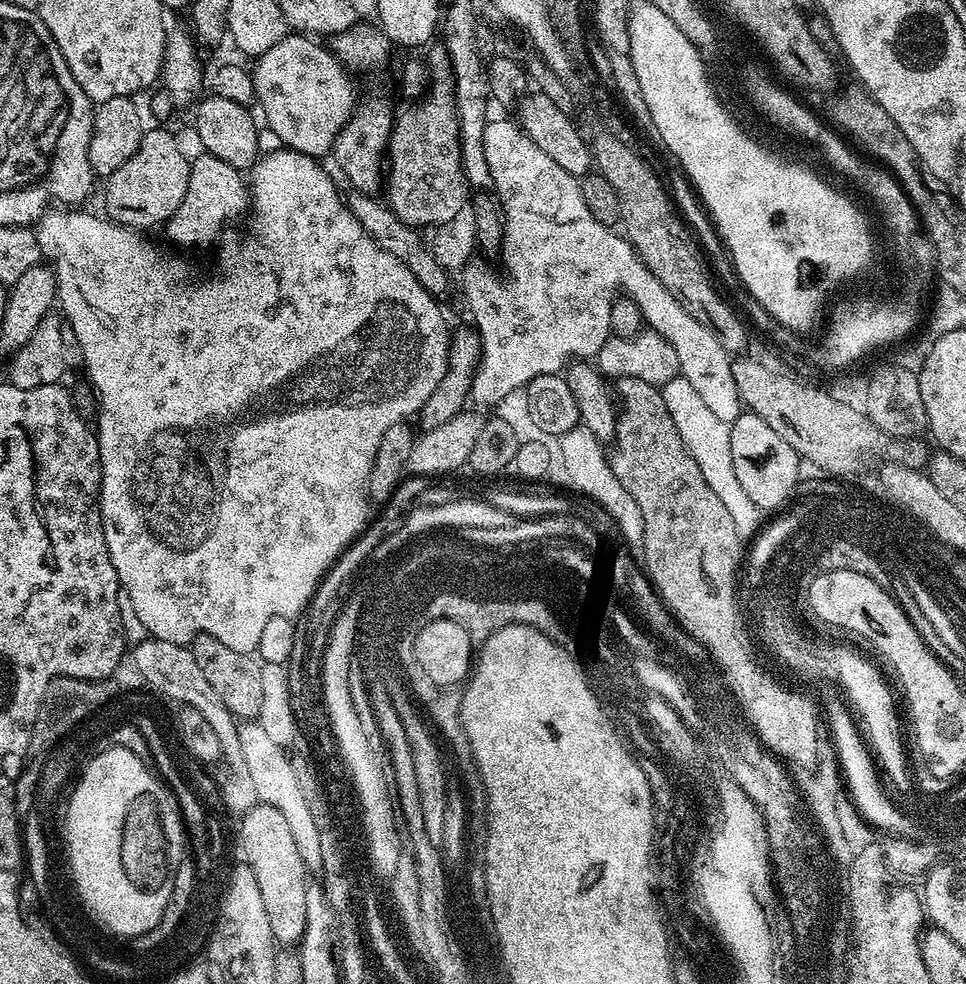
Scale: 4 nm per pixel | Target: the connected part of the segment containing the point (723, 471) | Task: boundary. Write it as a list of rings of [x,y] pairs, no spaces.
[[[678,375],[670,382],[662,386],[666,410],[670,410],[670,418],[674,418],[674,426],[678,426],[678,434],[682,436],[696,436],[696,452],[700,452],[699,464],[712,464],[712,484],[710,490],[718,494],[722,506],[726,506],[726,511],[730,514],[730,519],[734,521],[734,530],[738,530],[738,538],[742,542],[748,542],[761,531],[762,513],[754,502],[742,491],[742,485],[738,483],[738,477],[734,475],[734,462],[730,459],[730,426],[722,422],[722,418],[717,418],[713,412],[706,407],[706,402],[702,402],[686,382],[686,378]]]

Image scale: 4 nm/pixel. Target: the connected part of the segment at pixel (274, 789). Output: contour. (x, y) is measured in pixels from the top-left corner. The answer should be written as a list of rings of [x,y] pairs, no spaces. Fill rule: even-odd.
[[[244,722],[238,730],[238,742],[242,742],[244,755],[243,769],[250,774],[250,782],[254,782],[256,799],[261,804],[274,806],[279,810],[290,825],[294,833],[294,842],[298,845],[298,854],[302,854],[304,864],[310,870],[319,869],[323,862],[324,853],[320,848],[321,827],[316,826],[316,816],[312,813],[312,804],[308,801],[308,792],[292,765],[292,760],[287,756],[286,748],[273,742],[262,730],[257,722]]]

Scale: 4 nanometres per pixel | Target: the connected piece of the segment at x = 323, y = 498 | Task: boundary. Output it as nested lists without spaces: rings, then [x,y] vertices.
[[[281,150],[281,151],[278,151],[278,152],[270,152],[270,153],[267,153],[267,154],[264,154],[264,155],[261,155],[261,156],[260,156],[260,157],[259,157],[259,159],[257,159],[257,161],[256,161],[256,163],[255,163],[255,165],[254,165],[254,167],[253,167],[253,168],[252,168],[252,169],[251,169],[251,172],[250,172],[250,175],[252,175],[252,180],[251,180],[251,176],[250,176],[250,196],[251,196],[251,199],[252,199],[252,200],[253,200],[253,201],[254,201],[254,212],[255,212],[255,208],[256,208],[256,217],[254,217],[254,218],[253,218],[253,220],[252,220],[252,229],[250,229],[250,230],[249,230],[249,232],[248,232],[248,233],[246,233],[246,234],[245,234],[245,236],[244,236],[244,237],[242,237],[242,238],[241,238],[241,240],[228,240],[228,241],[226,241],[226,240],[227,240],[227,239],[225,239],[225,240],[224,240],[224,241],[223,241],[223,243],[221,243],[221,244],[220,244],[220,245],[219,245],[219,248],[220,248],[220,247],[221,247],[221,248],[220,248],[220,269],[218,269],[218,270],[217,270],[217,272],[216,272],[216,276],[208,276],[208,277],[206,277],[206,278],[205,278],[205,280],[191,280],[191,278],[190,278],[190,277],[188,277],[188,264],[187,264],[187,262],[186,262],[186,261],[184,261],[184,260],[183,260],[183,258],[182,258],[182,257],[180,257],[180,256],[171,256],[171,254],[170,254],[170,253],[168,253],[168,252],[163,252],[163,250],[162,250],[162,249],[160,249],[160,248],[155,248],[155,246],[154,246],[154,245],[152,245],[152,244],[151,244],[151,242],[150,242],[150,241],[148,241],[148,240],[147,240],[147,238],[146,238],[146,237],[144,237],[144,236],[147,236],[147,235],[144,235],[144,234],[141,234],[141,233],[140,233],[140,232],[139,232],[139,231],[135,231],[135,233],[134,233],[134,235],[132,235],[132,276],[100,276],[100,284],[56,284],[56,298],[57,298],[57,301],[58,301],[58,308],[61,308],[61,310],[60,310],[60,309],[59,309],[59,311],[60,311],[60,312],[61,312],[61,313],[62,313],[62,316],[63,316],[63,319],[64,319],[64,320],[65,320],[65,321],[66,321],[66,323],[68,323],[68,325],[69,325],[69,326],[70,326],[70,327],[71,327],[71,328],[72,328],[72,329],[73,329],[73,330],[74,330],[74,338],[75,338],[75,339],[76,339],[76,347],[77,347],[77,349],[78,349],[78,352],[79,352],[79,355],[81,355],[81,354],[82,354],[82,355],[84,355],[84,364],[85,364],[85,366],[86,366],[86,367],[88,367],[88,376],[89,376],[89,378],[90,378],[90,379],[92,379],[92,384],[93,384],[93,386],[94,386],[94,387],[96,387],[96,396],[97,396],[97,398],[98,398],[98,399],[100,399],[100,428],[99,428],[99,424],[98,424],[98,431],[97,431],[97,432],[96,432],[96,441],[98,441],[98,442],[99,442],[99,443],[100,443],[100,521],[101,521],[101,522],[102,522],[102,526],[103,526],[103,527],[104,527],[104,537],[105,537],[105,538],[106,538],[106,546],[107,546],[107,547],[108,547],[108,553],[109,553],[109,554],[110,554],[110,562],[114,562],[114,570],[115,570],[115,571],[116,571],[116,573],[117,573],[117,574],[118,574],[118,578],[119,578],[119,579],[120,579],[120,587],[121,587],[121,589],[123,589],[123,591],[126,591],[126,592],[128,592],[128,593],[129,593],[129,594],[130,594],[130,602],[131,602],[131,603],[132,603],[132,604],[133,604],[133,606],[134,606],[134,614],[138,614],[138,622],[142,622],[142,626],[143,626],[143,627],[144,627],[144,631],[145,631],[145,633],[147,633],[147,635],[148,635],[148,636],[149,636],[149,637],[151,637],[151,639],[153,639],[153,640],[161,640],[161,641],[162,641],[162,642],[174,642],[174,643],[175,643],[175,644],[182,644],[182,645],[185,645],[185,646],[188,646],[188,645],[191,645],[191,642],[192,642],[192,639],[194,639],[194,638],[195,638],[195,637],[196,637],[196,636],[201,636],[201,635],[202,635],[202,633],[204,633],[204,632],[205,632],[205,633],[206,633],[206,634],[210,634],[210,635],[211,635],[211,636],[213,636],[213,637],[214,637],[214,638],[218,638],[218,642],[223,642],[223,643],[224,643],[224,644],[225,644],[225,645],[226,645],[226,646],[230,646],[230,650],[238,650],[238,651],[239,651],[239,652],[247,652],[247,653],[249,653],[249,654],[252,654],[252,653],[255,653],[255,652],[256,652],[256,651],[257,651],[257,649],[259,649],[259,646],[260,646],[260,639],[261,639],[261,638],[262,638],[262,630],[266,630],[266,622],[270,622],[270,618],[286,618],[286,619],[287,619],[287,620],[292,620],[292,619],[293,619],[293,618],[296,618],[296,615],[298,615],[298,614],[299,614],[299,612],[300,612],[300,611],[301,611],[301,612],[300,612],[300,614],[301,614],[301,613],[303,613],[303,612],[304,612],[304,611],[305,611],[305,609],[307,609],[307,608],[308,608],[308,607],[309,607],[309,604],[310,604],[310,603],[311,603],[311,601],[312,601],[312,598],[313,598],[313,596],[314,596],[314,595],[315,595],[315,593],[316,593],[316,589],[317,589],[317,585],[318,585],[318,584],[320,584],[320,582],[321,582],[321,581],[322,581],[322,580],[323,580],[323,579],[324,579],[324,577],[325,577],[325,575],[326,575],[326,573],[327,573],[327,572],[328,572],[328,571],[329,571],[329,569],[330,569],[330,568],[332,568],[332,566],[333,566],[333,565],[334,565],[334,564],[335,564],[335,562],[336,562],[336,561],[337,561],[337,560],[338,560],[338,559],[340,559],[340,557],[341,557],[341,556],[342,556],[342,555],[343,555],[343,554],[344,554],[344,553],[345,553],[345,551],[346,551],[346,549],[347,549],[347,548],[348,548],[348,547],[349,547],[349,545],[351,545],[351,544],[352,544],[352,543],[353,543],[353,541],[355,541],[355,540],[356,540],[356,539],[357,539],[357,537],[359,537],[359,536],[360,536],[360,535],[361,535],[361,533],[363,533],[363,532],[364,532],[364,531],[365,531],[365,528],[366,528],[366,525],[367,525],[367,524],[368,524],[368,523],[369,523],[369,520],[370,520],[370,517],[369,517],[369,518],[368,518],[368,506],[369,506],[369,507],[370,507],[370,499],[369,499],[369,496],[368,496],[368,479],[369,479],[369,478],[370,478],[370,472],[371,472],[371,464],[372,464],[372,463],[373,463],[373,462],[374,462],[374,456],[375,456],[375,451],[376,451],[376,450],[378,450],[378,446],[379,446],[379,443],[380,443],[380,442],[381,442],[381,441],[382,441],[382,434],[385,434],[385,432],[386,432],[386,430],[389,430],[389,429],[390,429],[390,426],[394,426],[394,424],[395,424],[395,423],[398,423],[398,422],[400,422],[400,421],[407,421],[407,420],[408,420],[408,419],[409,419],[409,418],[410,418],[410,417],[408,417],[408,416],[412,416],[412,417],[415,417],[415,416],[416,416],[416,415],[417,415],[417,413],[419,413],[419,411],[420,411],[420,408],[421,408],[421,406],[423,406],[423,405],[424,405],[424,403],[425,403],[425,402],[426,402],[426,398],[430,398],[430,394],[434,394],[434,390],[435,390],[435,388],[436,388],[436,387],[438,387],[438,382],[442,382],[442,374],[446,374],[446,370],[447,370],[447,369],[448,369],[448,342],[449,342],[449,339],[450,339],[450,327],[449,327],[449,328],[448,328],[448,324],[447,324],[447,322],[446,322],[446,321],[444,321],[444,316],[443,316],[443,314],[442,314],[442,313],[440,313],[440,308],[439,308],[439,306],[438,306],[438,305],[436,305],[436,304],[439,304],[439,303],[438,303],[438,300],[437,300],[437,297],[435,297],[435,296],[431,296],[431,295],[430,295],[430,294],[429,294],[429,292],[428,292],[428,291],[427,291],[427,290],[425,290],[425,289],[424,289],[424,288],[423,288],[423,287],[422,287],[422,286],[421,286],[421,284],[420,284],[420,283],[419,283],[419,282],[418,282],[418,278],[414,278],[414,274],[410,274],[410,270],[409,270],[409,269],[408,269],[408,267],[407,267],[407,266],[406,266],[406,265],[405,265],[405,264],[403,264],[403,263],[402,263],[402,262],[398,262],[398,258],[394,258],[394,254],[390,254],[390,253],[389,253],[389,252],[387,252],[387,251],[386,251],[386,250],[382,250],[382,249],[381,249],[381,248],[380,248],[380,247],[379,247],[379,246],[378,246],[378,242],[374,242],[374,238],[370,238],[370,234],[366,234],[366,230],[362,230],[362,222],[358,222],[358,218],[354,218],[354,214],[353,214],[353,213],[352,213],[352,212],[351,212],[351,211],[350,211],[350,210],[349,210],[349,209],[348,209],[348,206],[347,206],[347,203],[346,203],[346,200],[345,200],[345,197],[344,197],[344,196],[343,196],[343,195],[342,195],[342,196],[341,196],[341,197],[340,197],[340,192],[339,192],[339,190],[338,190],[338,189],[336,189],[336,184],[335,184],[335,182],[334,182],[334,181],[332,181],[332,180],[331,180],[331,178],[330,178],[330,177],[328,177],[328,172],[327,172],[327,170],[326,170],[326,169],[324,169],[324,168],[323,168],[323,166],[322,166],[322,165],[320,165],[320,164],[323,164],[323,163],[321,163],[321,161],[320,161],[320,160],[319,160],[319,159],[317,159],[317,157],[315,157],[315,156],[307,156],[307,155],[306,155],[306,154],[302,154],[302,153],[301,153],[301,152],[293,152],[293,151],[291,151],[291,150]]]

